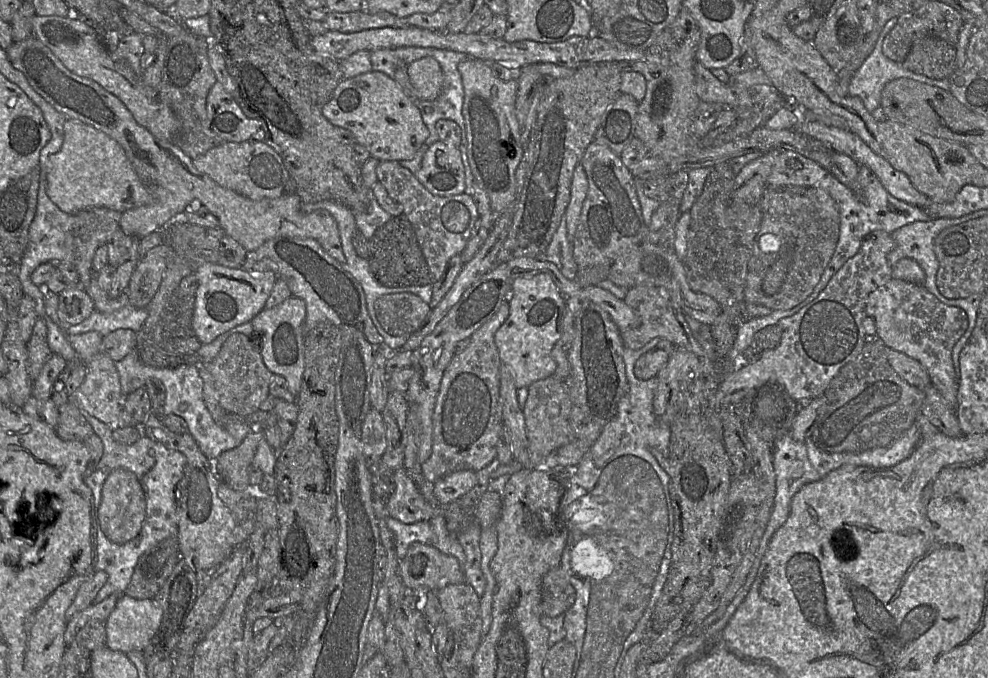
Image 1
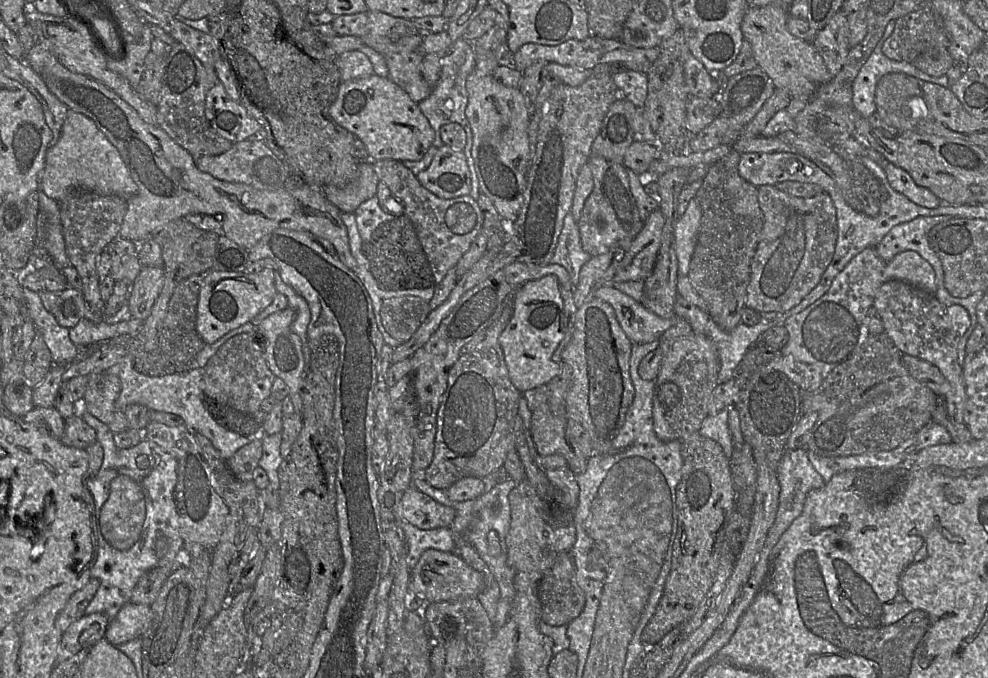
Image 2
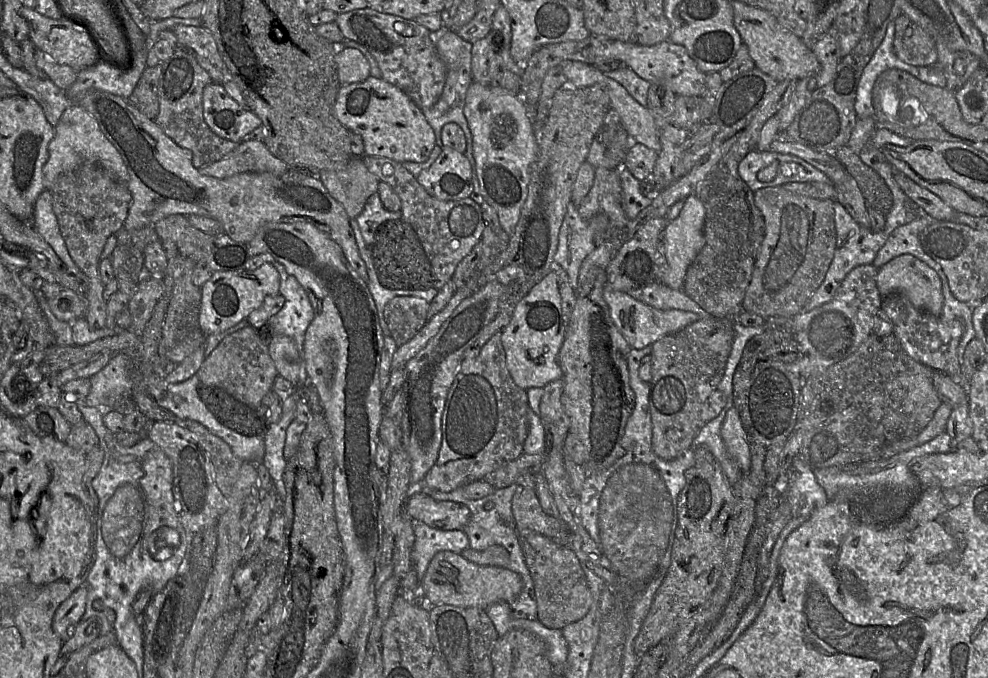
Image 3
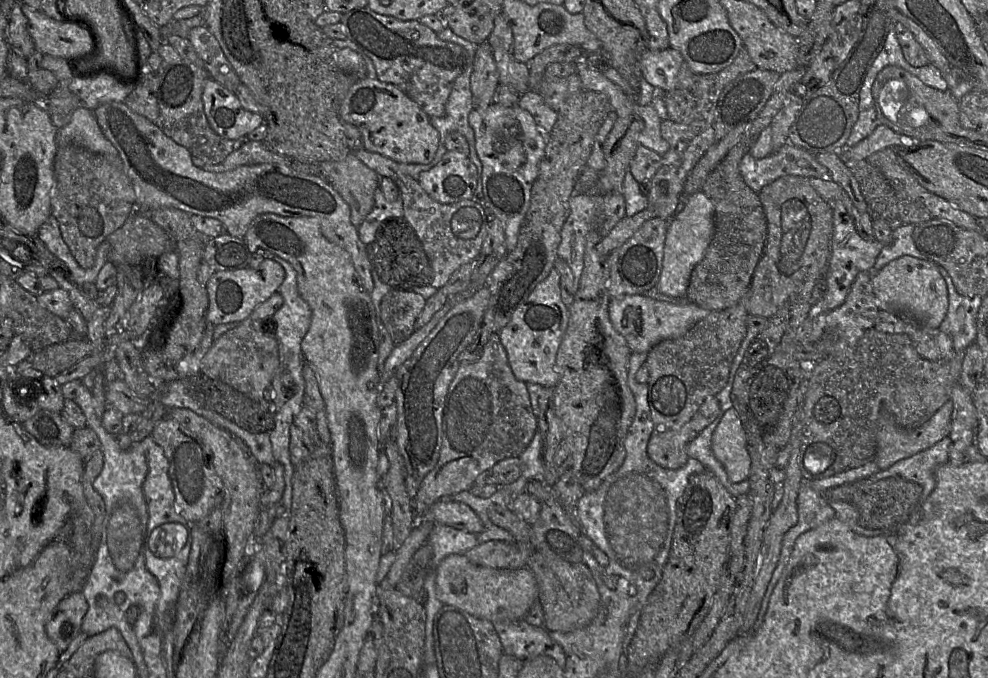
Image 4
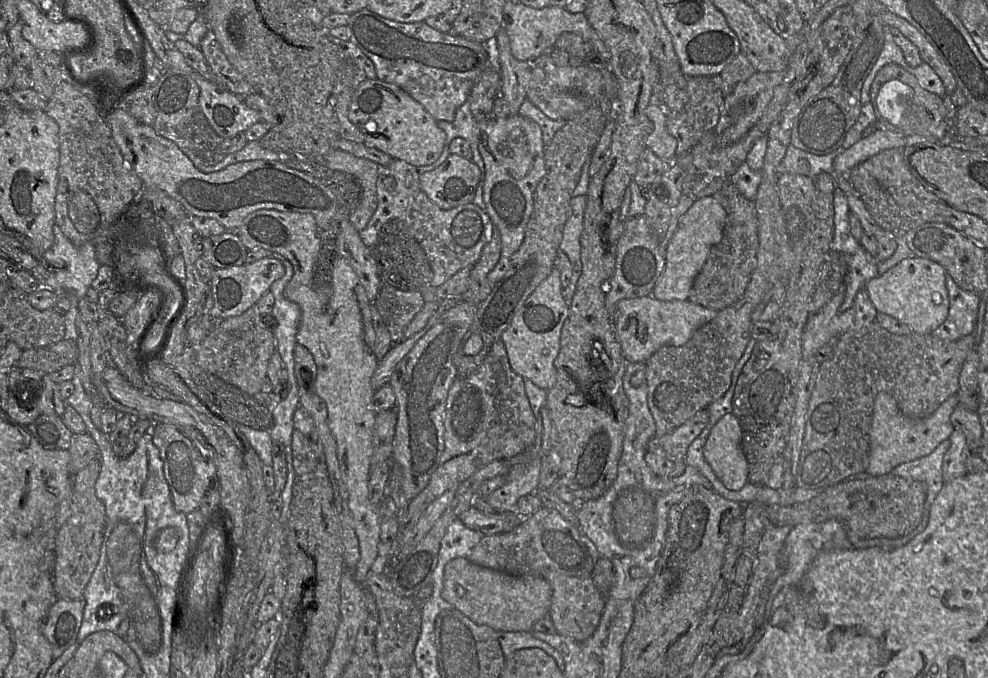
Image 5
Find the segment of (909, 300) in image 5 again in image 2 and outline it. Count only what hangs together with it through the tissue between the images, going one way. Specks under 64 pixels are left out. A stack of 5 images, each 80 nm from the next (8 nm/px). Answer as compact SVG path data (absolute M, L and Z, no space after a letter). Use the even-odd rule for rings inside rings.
M913 251L899 253L887 262L883 276L884 281L893 279L906 282L931 295L934 295L937 290L932 267Z

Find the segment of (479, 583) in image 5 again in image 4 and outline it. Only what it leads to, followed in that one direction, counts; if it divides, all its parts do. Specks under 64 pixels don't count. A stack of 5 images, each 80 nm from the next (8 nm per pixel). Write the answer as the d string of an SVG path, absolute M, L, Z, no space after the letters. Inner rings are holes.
M451 554L436 568L436 596L444 605L455 606L477 618L496 621L524 619L538 599L536 578L528 568L494 569L472 563L464 554Z

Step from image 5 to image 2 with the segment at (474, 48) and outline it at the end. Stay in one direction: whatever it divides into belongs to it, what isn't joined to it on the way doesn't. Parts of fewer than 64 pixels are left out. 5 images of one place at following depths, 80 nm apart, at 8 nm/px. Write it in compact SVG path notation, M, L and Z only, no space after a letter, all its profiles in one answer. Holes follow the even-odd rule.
M367 9L355 14L335 16L331 25L338 36L357 36L366 46L380 53L386 61L389 79L402 88L415 103L421 102L431 94L433 88L421 74L424 58L421 44L425 33L411 20Z

